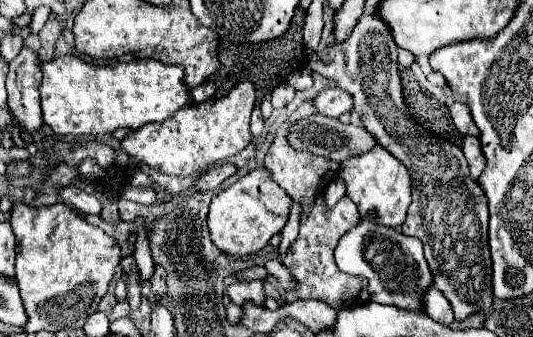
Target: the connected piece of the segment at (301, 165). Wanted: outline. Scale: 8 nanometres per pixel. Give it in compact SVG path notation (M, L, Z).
M305 101L303 105L299 105L299 109L283 123L283 127L277 129L275 139L265 155L265 167L273 173L275 183L281 189L285 189L291 195L291 199L295 199L301 205L299 235L293 241L293 245L289 247L285 261L283 261L283 265L297 279L297 287L287 293L287 303L293 303L297 299L319 299L319 301L327 301L329 305L333 305L334 309L341 310L370 301L369 291L366 288L368 287L367 279L353 277L353 275L339 271L339 267L333 261L333 251L335 251L339 237L343 237L343 233L347 233L347 229L353 229L355 225L359 225L361 217L359 217L357 205L346 195L331 209L327 209L325 201L323 201L323 189L327 187L325 179L333 179L337 175L339 163L329 161L319 155L299 153L299 151L291 149L291 145L287 141L289 127L295 121L307 119L315 113L317 113L317 109L313 107L313 101Z

